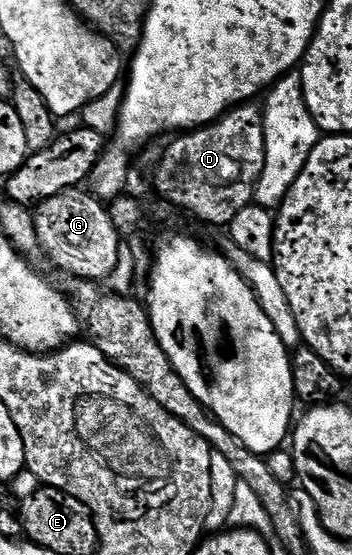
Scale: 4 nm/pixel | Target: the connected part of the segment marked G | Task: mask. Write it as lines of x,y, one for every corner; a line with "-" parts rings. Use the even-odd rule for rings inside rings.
72,188
68,192
54,194
54,198
46,198
41,204
35,205
34,215
36,218
36,233
38,234
38,242
40,243
43,255
48,255
62,271
69,272
69,277
79,278
81,280
91,280
93,282
104,282
107,281
113,273
115,273
116,264
120,260
120,253
122,251
122,236
121,233
116,231
116,227
112,221
112,215
108,213
107,207
105,207
101,201
97,200
96,197
92,195
91,191
81,190
80,188

